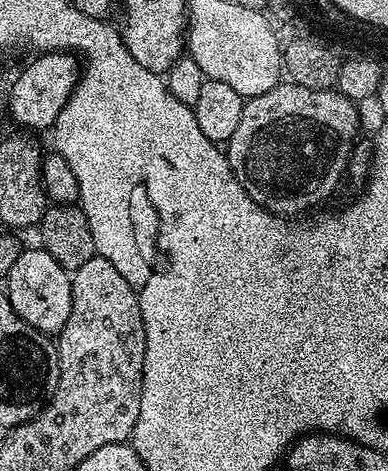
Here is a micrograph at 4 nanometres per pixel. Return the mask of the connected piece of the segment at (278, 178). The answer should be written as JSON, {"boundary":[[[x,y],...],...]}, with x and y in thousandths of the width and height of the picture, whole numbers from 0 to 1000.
{"boundary":[[[719,174],[691,200],[647,204],[626,219],[608,285],[577,321],[603,372],[662,433],[711,459],[758,463],[796,452],[796,442],[869,403],[902,355],[923,259],[925,223],[879,195],[817,195],[755,174]]]}

